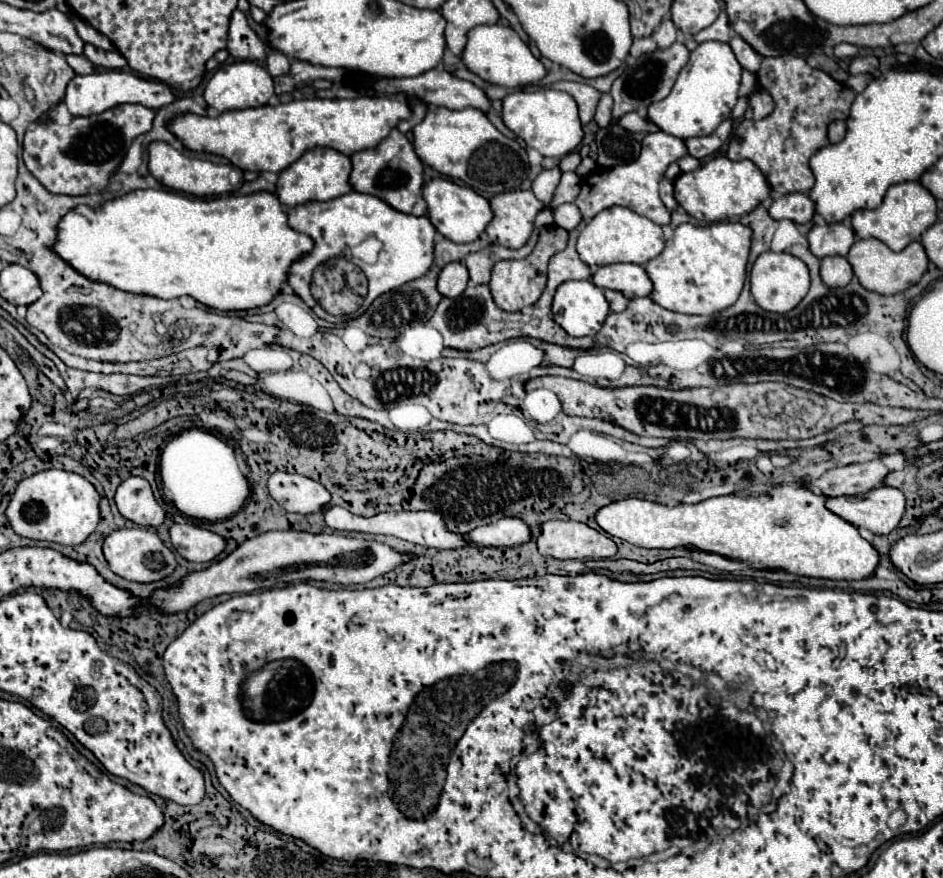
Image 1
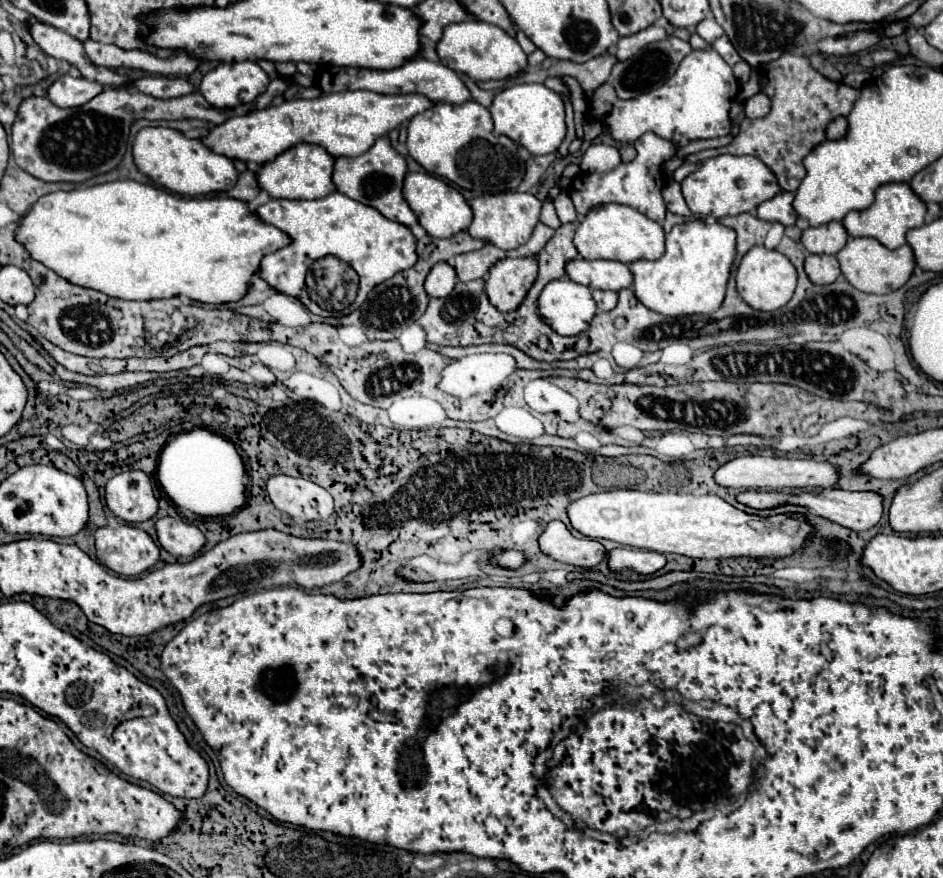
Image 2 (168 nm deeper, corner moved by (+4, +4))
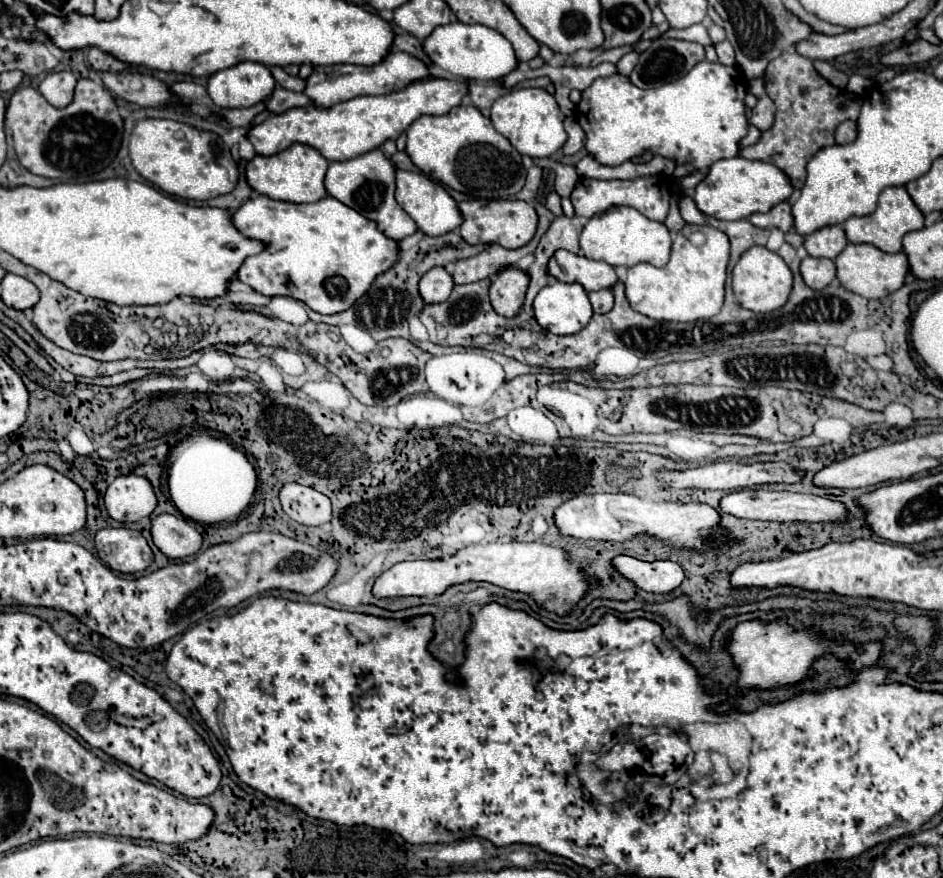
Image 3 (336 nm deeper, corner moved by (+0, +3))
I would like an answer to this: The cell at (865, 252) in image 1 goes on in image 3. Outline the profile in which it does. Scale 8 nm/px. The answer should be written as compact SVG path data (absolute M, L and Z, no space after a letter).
M849 243L835 259L837 265L837 279L845 289L851 289L853 293L859 293L867 299L881 299L889 293L901 289L905 275L909 273L909 261L903 251L899 253L885 253L875 245L869 243Z

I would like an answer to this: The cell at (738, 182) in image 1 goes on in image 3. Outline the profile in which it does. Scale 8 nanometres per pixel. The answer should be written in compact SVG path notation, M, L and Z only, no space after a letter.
M733 157L733 159L719 159L711 165L707 177L695 187L693 201L697 209L709 217L735 221L747 219L753 213L765 213L773 209L779 201L787 201L791 191L793 187L789 183L789 177L775 165L765 161L749 161L743 157Z

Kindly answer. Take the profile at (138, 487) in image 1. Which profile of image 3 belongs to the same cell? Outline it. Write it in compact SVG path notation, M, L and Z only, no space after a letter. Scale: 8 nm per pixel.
M119 475L105 491L105 507L115 521L135 523L155 511L157 497L149 479Z

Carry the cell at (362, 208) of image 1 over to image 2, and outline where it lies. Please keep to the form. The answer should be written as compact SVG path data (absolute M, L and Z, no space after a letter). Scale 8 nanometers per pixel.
M331 192L325 198L319 200L279 200L279 198L271 198L269 202L261 204L255 214L283 230L289 238L291 244L263 256L257 276L263 278L271 288L275 288L277 292L289 294L297 300L301 300L313 314L319 316L333 316L333 312L325 312L321 310L307 294L307 286L305 286L305 274L309 270L309 266L325 256L337 256L339 260L347 262L357 274L359 274L359 292L355 302L351 304L349 310L355 310L363 304L363 300L367 298L367 294L381 284L383 280L389 280L393 274L411 268L417 262L417 254L415 254L415 236L411 234L409 228L387 220L385 216L381 216L375 208L371 206L363 206L361 202L351 200L349 196L341 194L341 192Z

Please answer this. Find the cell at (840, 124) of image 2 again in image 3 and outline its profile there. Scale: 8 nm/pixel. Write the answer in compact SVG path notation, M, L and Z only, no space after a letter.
M843 121L835 129L835 143L851 143L857 137L855 121Z

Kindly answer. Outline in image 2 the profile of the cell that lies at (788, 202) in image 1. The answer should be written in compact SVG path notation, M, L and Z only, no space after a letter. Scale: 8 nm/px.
M779 192L775 198L765 200L757 206L757 218L765 222L779 222L783 226L793 226L797 220L797 212L791 206L793 194L791 192Z

